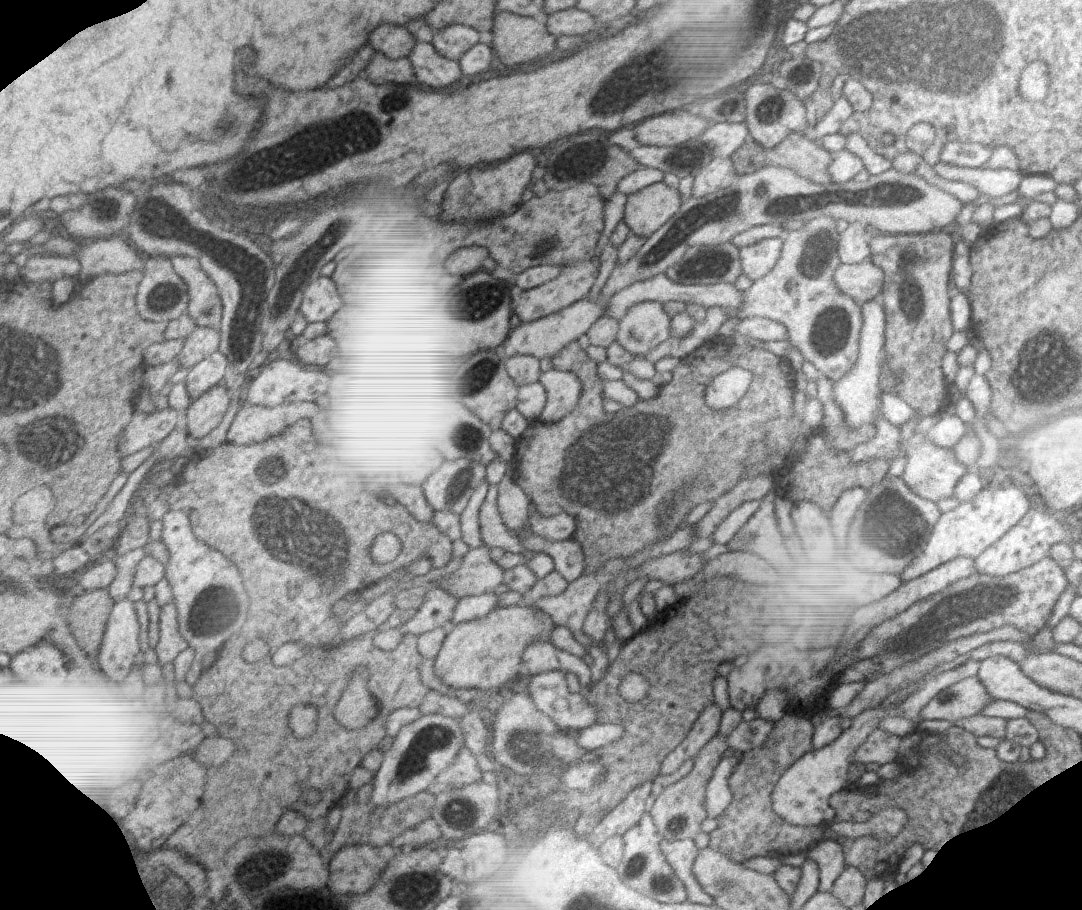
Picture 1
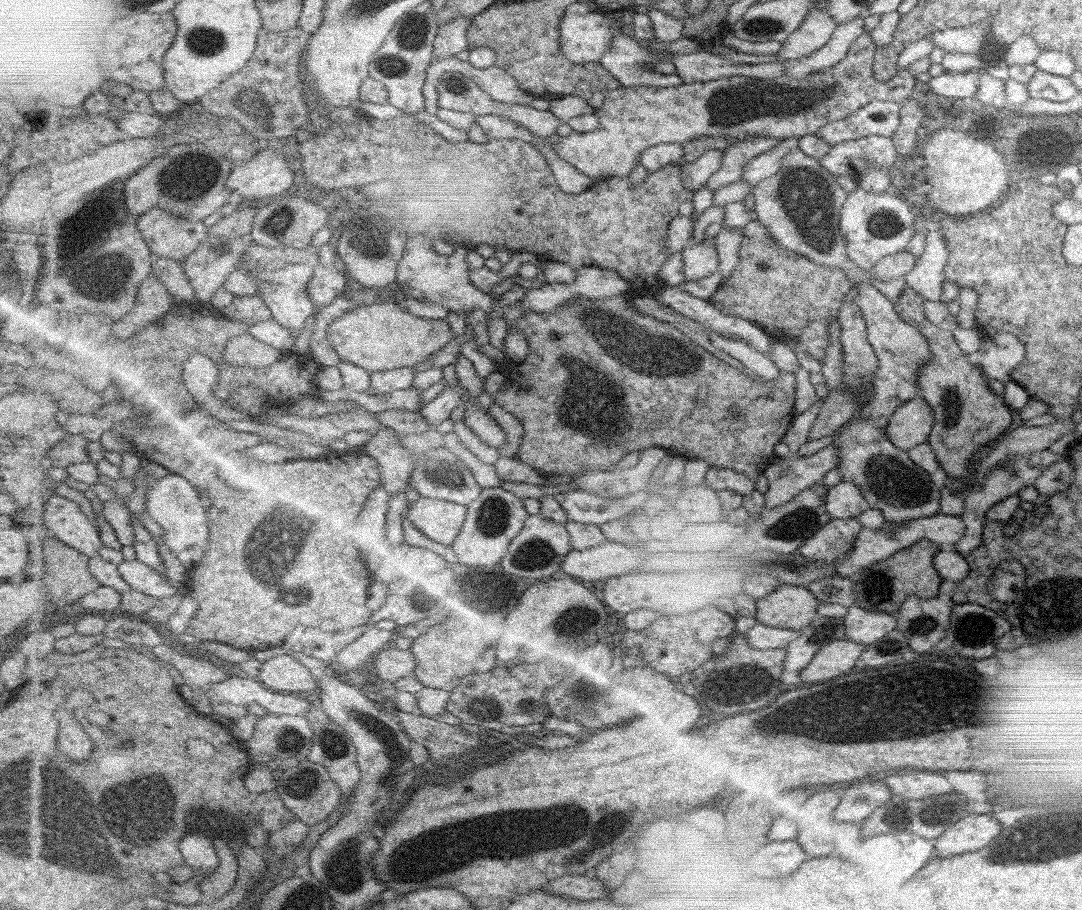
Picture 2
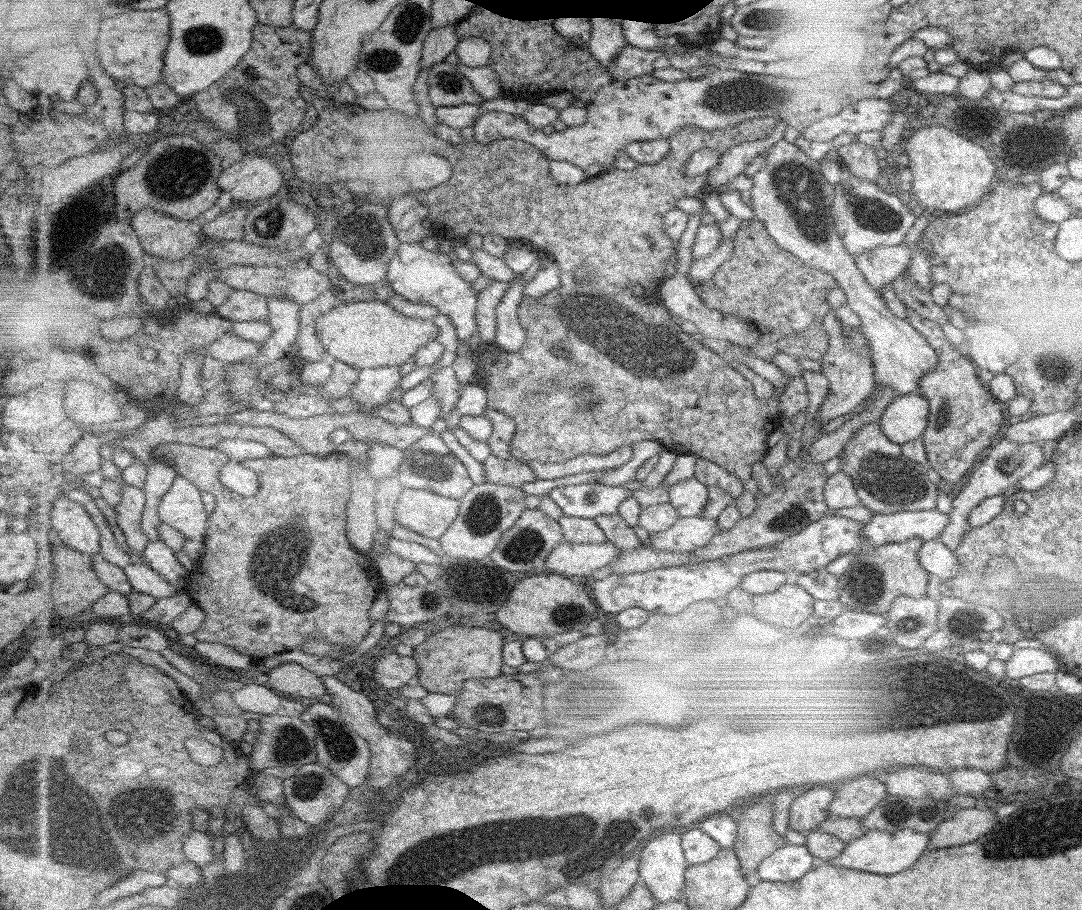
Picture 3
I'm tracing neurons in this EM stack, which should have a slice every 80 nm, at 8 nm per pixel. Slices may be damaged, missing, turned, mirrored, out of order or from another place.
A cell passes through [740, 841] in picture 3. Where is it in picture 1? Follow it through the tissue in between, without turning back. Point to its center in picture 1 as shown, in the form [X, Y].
[516, 40]

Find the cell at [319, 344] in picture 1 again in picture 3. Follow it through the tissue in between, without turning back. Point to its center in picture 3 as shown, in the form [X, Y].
[392, 672]

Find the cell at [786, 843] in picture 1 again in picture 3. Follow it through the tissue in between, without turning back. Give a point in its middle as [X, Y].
[531, 60]

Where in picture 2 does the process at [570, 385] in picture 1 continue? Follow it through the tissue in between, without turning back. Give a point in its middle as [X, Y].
[610, 484]

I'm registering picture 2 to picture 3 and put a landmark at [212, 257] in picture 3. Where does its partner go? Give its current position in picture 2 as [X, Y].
[220, 262]

